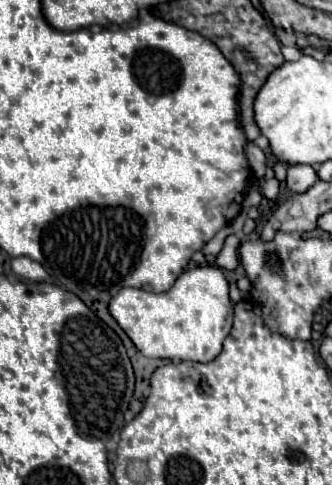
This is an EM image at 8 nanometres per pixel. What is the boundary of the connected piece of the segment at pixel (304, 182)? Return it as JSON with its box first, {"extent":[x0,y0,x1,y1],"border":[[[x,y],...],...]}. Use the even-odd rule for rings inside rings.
{"extent":[286,165,316,193],"border":[[[292,165],[288,167],[286,187],[292,193],[304,193],[308,187],[312,187],[316,181],[316,171],[312,165]]]}

